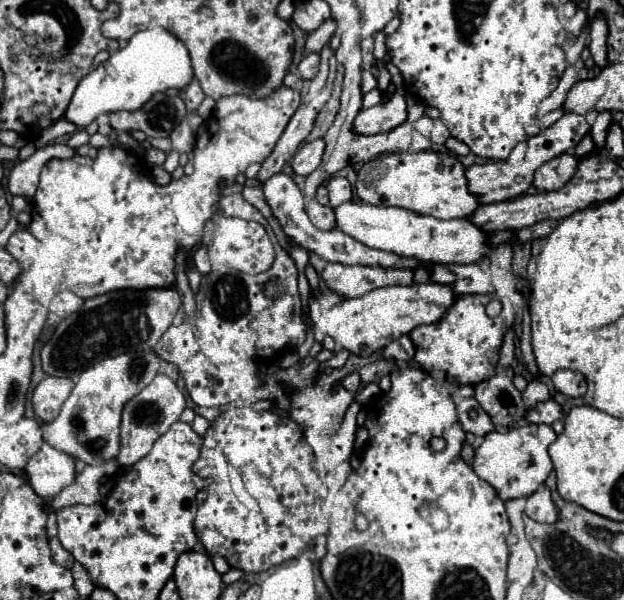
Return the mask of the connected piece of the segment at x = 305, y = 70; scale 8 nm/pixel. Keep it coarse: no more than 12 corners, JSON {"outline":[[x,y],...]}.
{"outline":[[307,53],[297,69],[305,81],[315,77],[319,53]]}

